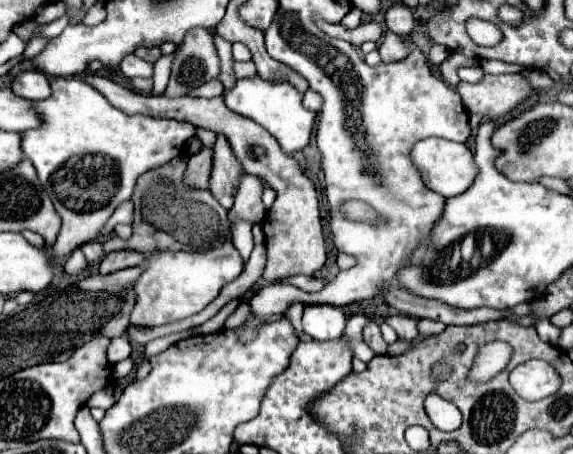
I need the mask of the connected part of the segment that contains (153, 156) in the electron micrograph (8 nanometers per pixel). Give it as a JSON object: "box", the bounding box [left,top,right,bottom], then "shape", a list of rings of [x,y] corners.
{"box":[21,77,195,263],"shape":[[[79,77],[53,79],[51,95],[35,101],[33,111],[41,119],[41,125],[39,129],[21,133],[21,149],[37,169],[63,221],[57,241],[51,247],[57,263],[99,235],[99,229],[115,207],[131,197],[141,173],[173,159],[173,151],[183,151],[187,139],[195,135],[195,127],[187,121],[125,115]]]}

